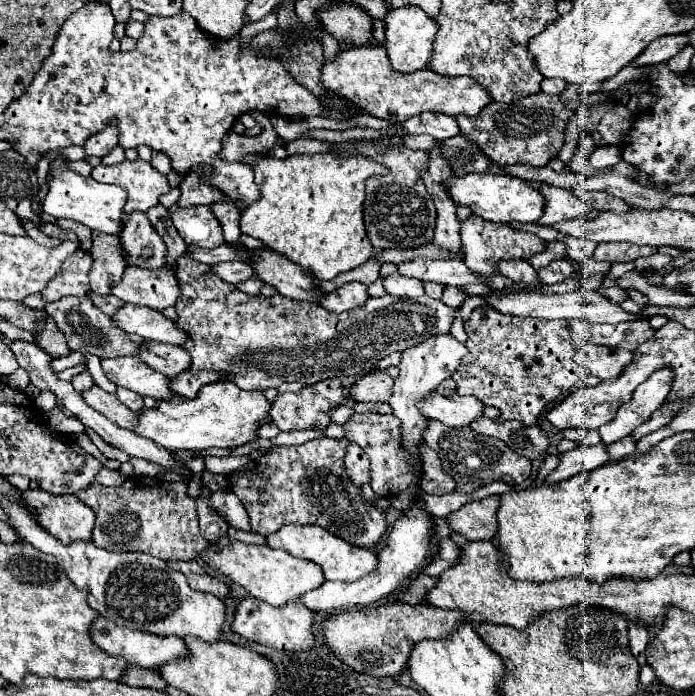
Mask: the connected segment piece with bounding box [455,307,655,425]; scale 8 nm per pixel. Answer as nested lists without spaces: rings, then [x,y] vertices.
[[[479,307],[473,311],[469,325],[465,325],[469,335],[467,349],[469,353],[463,357],[463,363],[455,371],[455,383],[459,395],[475,395],[485,405],[493,405],[501,409],[503,419],[521,421],[523,425],[535,425],[539,413],[559,397],[565,397],[571,387],[575,387],[585,375],[587,369],[573,361],[575,353],[585,343],[607,345],[607,347],[621,347],[627,351],[635,351],[643,341],[655,335],[655,329],[649,325],[649,319],[637,321],[623,321],[623,323],[583,323],[583,321],[567,321],[567,319],[535,319],[535,317],[517,317],[517,315],[503,315],[491,307]]]

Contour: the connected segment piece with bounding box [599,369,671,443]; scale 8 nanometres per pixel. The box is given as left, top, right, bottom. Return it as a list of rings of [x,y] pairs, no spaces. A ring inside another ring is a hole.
[[[655,371],[643,385],[639,385],[631,397],[615,415],[611,423],[605,423],[599,429],[603,443],[613,443],[627,437],[637,425],[647,421],[653,411],[661,407],[671,389],[671,371]]]

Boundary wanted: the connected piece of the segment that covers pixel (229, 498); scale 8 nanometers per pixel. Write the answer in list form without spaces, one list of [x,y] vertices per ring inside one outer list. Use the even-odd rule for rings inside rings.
[[[225,489],[215,491],[215,495],[211,497],[211,503],[217,507],[219,513],[227,515],[231,525],[235,525],[241,531],[251,531],[249,515],[247,515],[243,503],[239,501],[239,497],[233,491],[225,491]]]

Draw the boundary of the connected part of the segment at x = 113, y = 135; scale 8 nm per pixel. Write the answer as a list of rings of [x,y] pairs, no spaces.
[[[111,129],[111,131],[101,131],[97,135],[93,135],[91,139],[87,139],[87,143],[83,145],[87,157],[103,157],[107,155],[115,145],[117,145],[117,129]]]

